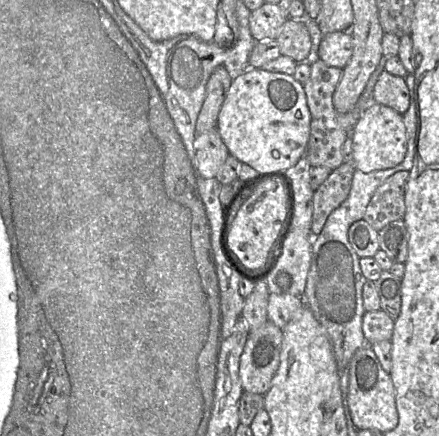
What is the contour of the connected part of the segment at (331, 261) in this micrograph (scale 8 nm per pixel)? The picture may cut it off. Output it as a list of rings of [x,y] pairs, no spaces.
[[[412,92],[409,108],[402,116],[407,137],[407,151],[404,160],[393,168],[376,170],[370,173],[355,170],[348,197],[330,213],[322,231],[312,238],[311,264],[307,274],[305,291],[301,297],[316,320],[324,328],[330,340],[339,374],[339,383],[340,376],[344,376],[346,382],[348,382],[348,365],[356,350],[366,345],[362,332],[362,318],[366,312],[363,306],[362,289],[367,279],[360,269],[360,257],[349,243],[348,229],[355,221],[363,219],[373,193],[387,178],[399,171],[410,172],[412,169],[415,141],[419,139],[419,120],[416,113],[415,92]]]

